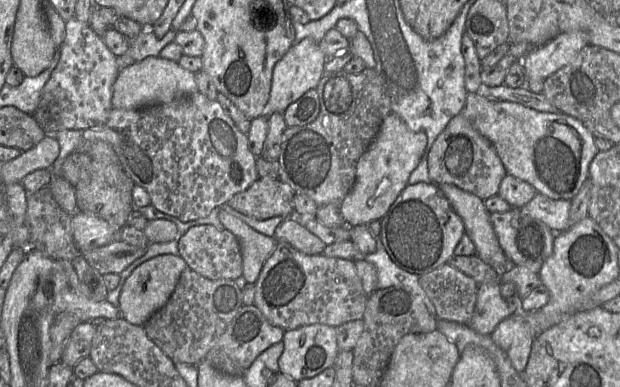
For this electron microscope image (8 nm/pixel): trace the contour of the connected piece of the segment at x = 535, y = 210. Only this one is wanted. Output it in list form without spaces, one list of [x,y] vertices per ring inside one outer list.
[[[537,194],[520,211],[545,223],[555,233],[570,228],[569,211],[571,200],[554,200],[545,195]]]

